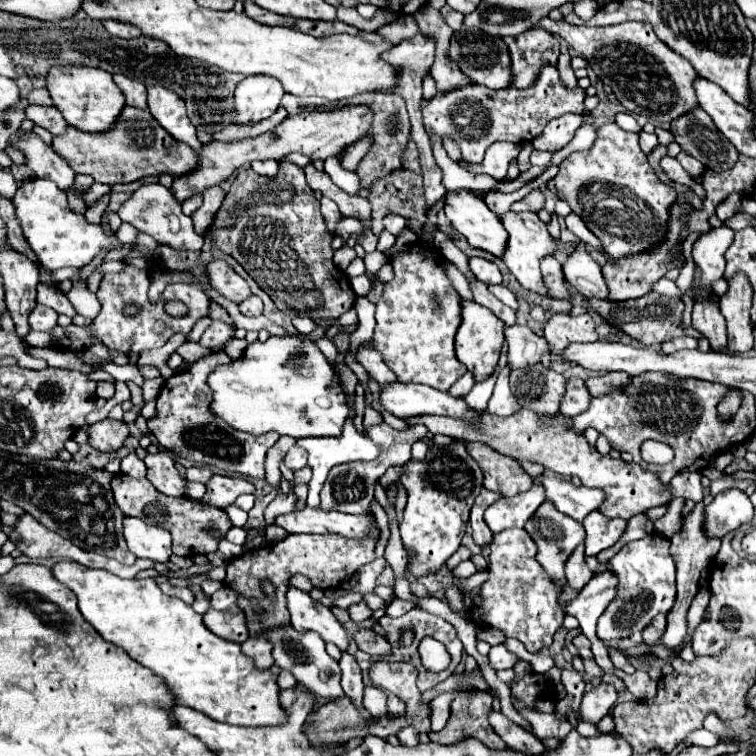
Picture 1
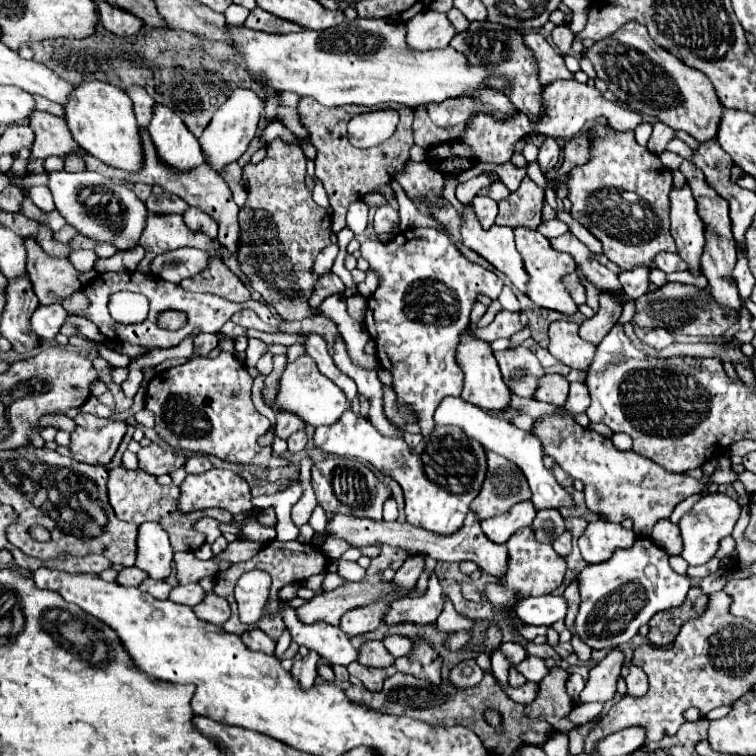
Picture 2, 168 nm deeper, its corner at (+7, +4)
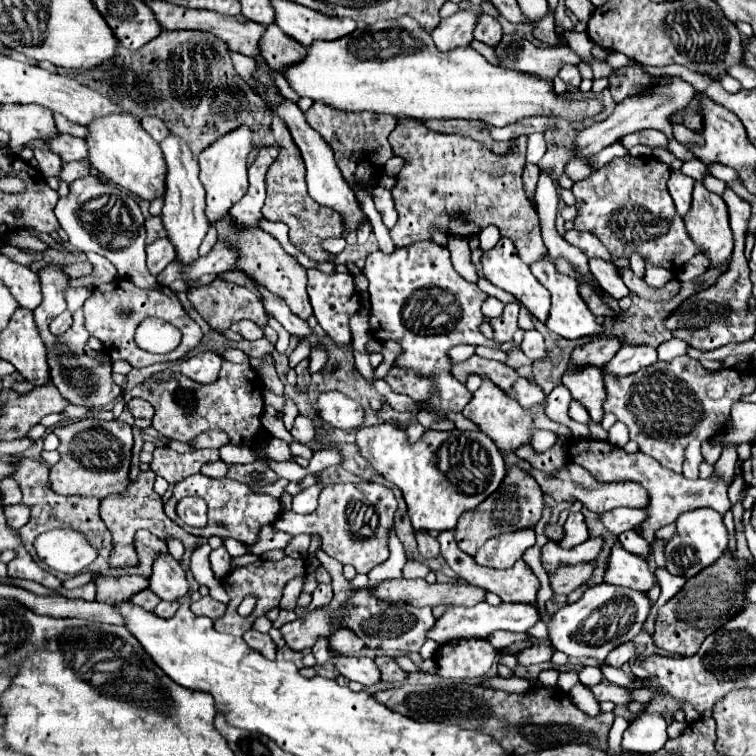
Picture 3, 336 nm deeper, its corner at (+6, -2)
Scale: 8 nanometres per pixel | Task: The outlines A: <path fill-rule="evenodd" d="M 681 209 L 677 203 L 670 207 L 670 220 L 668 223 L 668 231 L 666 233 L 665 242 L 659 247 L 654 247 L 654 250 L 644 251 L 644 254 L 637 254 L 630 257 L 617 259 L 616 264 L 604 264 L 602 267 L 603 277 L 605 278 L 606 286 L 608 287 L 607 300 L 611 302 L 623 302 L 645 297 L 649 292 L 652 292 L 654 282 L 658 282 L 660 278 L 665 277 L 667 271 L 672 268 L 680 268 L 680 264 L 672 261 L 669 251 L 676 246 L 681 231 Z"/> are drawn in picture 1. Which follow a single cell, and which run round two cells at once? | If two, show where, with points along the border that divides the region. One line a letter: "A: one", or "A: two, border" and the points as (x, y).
A: one

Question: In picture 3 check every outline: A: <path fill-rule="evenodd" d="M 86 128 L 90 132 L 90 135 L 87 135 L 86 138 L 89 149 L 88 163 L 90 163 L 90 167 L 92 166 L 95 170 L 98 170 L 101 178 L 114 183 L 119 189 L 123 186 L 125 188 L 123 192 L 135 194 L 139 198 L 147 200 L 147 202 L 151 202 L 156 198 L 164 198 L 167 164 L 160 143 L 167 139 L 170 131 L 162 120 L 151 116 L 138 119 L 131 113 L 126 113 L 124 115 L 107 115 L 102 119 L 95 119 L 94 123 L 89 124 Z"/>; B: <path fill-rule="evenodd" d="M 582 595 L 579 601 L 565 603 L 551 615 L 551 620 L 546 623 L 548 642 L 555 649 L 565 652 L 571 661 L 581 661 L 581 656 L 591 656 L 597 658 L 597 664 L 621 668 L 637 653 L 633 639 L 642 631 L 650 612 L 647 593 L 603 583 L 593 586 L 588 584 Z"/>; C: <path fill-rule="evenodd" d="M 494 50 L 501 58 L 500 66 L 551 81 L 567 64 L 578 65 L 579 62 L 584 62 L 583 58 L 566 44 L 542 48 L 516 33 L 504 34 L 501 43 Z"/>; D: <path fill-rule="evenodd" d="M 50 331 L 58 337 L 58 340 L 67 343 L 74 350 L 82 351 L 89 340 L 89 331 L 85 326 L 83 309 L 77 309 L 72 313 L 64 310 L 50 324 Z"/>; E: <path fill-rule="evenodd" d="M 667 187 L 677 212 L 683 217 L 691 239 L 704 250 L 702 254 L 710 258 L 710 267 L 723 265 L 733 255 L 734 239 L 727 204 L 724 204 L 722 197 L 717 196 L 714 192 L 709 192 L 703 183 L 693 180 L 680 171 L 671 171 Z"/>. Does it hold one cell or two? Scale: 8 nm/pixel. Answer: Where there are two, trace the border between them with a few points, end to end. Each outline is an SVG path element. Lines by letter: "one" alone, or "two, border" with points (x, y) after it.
A: two, border (140, 119), (140, 125), (159, 143)
B: two, border (632, 641), (627, 640), (620, 643), (606, 656), (605, 662)
C: one
D: two, border (72, 313), (72, 323), (58, 337)
E: two, border (696, 181), (691, 192), (690, 208), (684, 214), (684, 217)

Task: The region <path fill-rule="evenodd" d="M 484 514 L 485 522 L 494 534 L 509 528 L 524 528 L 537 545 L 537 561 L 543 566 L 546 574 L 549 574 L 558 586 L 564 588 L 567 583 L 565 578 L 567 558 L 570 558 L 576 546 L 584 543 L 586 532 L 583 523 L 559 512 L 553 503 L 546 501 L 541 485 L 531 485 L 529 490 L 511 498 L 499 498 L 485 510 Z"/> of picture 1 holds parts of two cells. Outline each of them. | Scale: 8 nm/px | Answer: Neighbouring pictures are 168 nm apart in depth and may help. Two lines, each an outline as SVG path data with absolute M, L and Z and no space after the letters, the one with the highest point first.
M531 485L529 490L511 498L499 498L484 512L485 522L494 534L509 528L524 528L539 506L546 502L541 485Z
M546 501L526 522L524 529L537 545L537 561L543 566L546 574L549 574L558 586L564 588L567 583L565 578L567 558L570 558L573 550L576 550L576 546L584 543L586 532L583 523L577 522L572 516L559 512L553 503Z

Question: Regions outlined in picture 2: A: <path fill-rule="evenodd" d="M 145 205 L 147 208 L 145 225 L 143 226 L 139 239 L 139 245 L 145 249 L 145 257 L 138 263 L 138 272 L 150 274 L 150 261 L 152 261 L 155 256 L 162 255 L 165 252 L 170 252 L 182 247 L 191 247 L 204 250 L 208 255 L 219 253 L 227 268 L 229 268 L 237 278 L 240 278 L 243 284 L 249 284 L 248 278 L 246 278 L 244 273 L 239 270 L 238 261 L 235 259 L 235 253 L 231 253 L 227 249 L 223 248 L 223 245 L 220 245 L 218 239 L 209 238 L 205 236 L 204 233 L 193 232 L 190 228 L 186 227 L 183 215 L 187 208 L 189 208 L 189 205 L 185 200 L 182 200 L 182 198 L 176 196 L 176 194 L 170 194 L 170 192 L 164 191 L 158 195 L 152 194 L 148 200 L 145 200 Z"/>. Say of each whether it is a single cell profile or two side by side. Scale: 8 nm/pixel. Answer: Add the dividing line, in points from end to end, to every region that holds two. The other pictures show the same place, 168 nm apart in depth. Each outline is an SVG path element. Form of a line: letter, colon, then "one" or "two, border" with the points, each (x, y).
A: two, border (147, 212), (180, 213), (182, 215)

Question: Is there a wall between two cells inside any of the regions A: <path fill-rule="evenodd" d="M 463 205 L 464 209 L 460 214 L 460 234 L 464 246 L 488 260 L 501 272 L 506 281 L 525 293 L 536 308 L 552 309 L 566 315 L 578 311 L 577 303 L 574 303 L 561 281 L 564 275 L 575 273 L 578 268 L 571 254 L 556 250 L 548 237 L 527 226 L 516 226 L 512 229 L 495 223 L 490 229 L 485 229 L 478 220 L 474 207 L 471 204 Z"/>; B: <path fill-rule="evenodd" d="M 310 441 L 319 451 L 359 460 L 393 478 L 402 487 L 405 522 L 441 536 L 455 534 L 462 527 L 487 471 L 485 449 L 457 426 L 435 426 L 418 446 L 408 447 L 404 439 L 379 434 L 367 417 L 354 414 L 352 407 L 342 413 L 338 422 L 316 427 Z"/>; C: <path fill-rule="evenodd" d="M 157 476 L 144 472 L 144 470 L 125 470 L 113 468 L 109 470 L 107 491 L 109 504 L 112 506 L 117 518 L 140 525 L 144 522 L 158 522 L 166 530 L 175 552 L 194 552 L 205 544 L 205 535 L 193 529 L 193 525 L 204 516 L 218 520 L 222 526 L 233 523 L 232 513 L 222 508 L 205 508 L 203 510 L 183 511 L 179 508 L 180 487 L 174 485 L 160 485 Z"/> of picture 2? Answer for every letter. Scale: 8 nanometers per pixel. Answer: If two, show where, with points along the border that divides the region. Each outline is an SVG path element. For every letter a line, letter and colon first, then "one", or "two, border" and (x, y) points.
A: two, border (513, 229), (515, 248), (527, 275), (524, 287), (525, 292)
B: one
C: one

